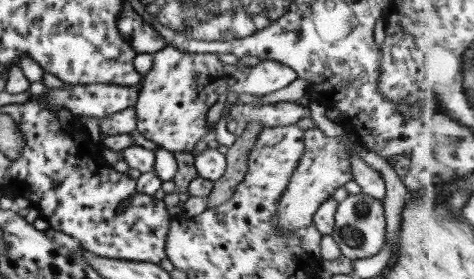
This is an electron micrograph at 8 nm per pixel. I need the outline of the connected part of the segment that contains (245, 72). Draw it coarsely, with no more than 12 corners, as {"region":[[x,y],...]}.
{"region":[[212,53],[152,54],[135,129],[166,151],[213,135],[218,95],[260,97],[294,70],[237,68]]}

